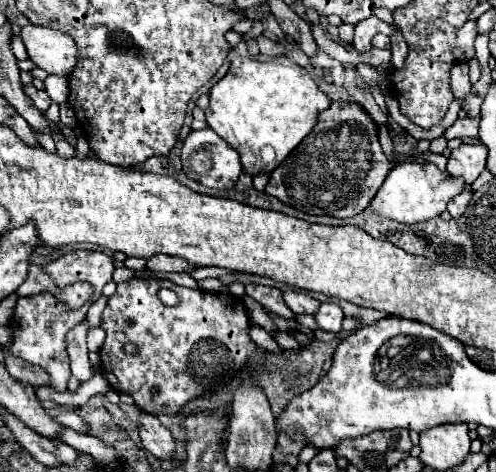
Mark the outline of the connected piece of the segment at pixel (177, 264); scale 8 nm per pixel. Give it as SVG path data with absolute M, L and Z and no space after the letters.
M155 254L147 260L147 266L153 272L185 272L185 270L193 270L195 266L185 264L185 260L175 258L175 256L167 256L167 254Z

